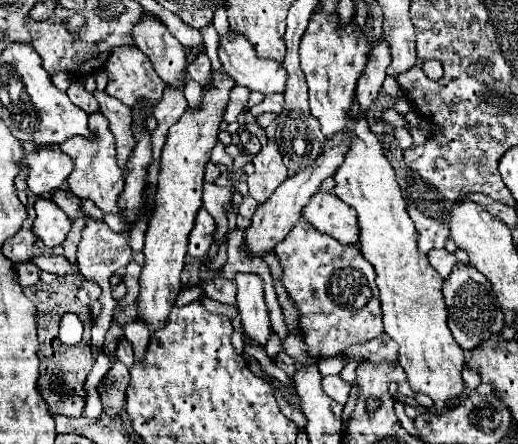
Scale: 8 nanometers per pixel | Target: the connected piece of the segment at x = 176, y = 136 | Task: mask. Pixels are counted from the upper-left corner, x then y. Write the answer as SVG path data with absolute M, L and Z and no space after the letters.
M213 72L211 90L203 92L203 104L197 112L187 110L167 134L167 142L161 152L161 168L159 168L159 184L155 196L155 210L149 220L149 228L145 232L145 266L139 278L141 292L137 298L139 320L149 328L151 336L155 330L161 330L167 324L167 314L175 306L175 298L181 290L181 272L185 266L185 254L189 244L189 232L193 230L193 222L197 210L201 208L203 194L203 172L205 164L211 158L211 148L217 142L219 124L223 120L223 110L229 100L229 90L235 82L221 72Z

